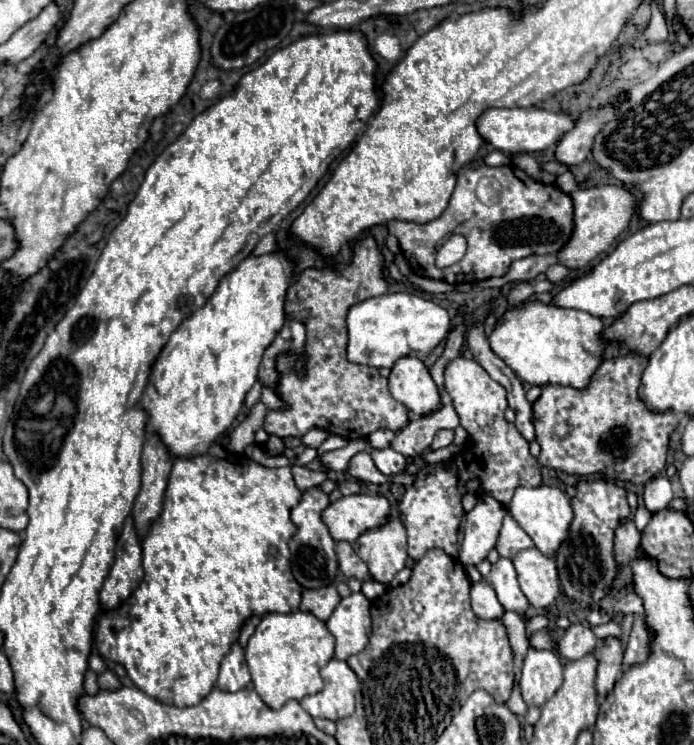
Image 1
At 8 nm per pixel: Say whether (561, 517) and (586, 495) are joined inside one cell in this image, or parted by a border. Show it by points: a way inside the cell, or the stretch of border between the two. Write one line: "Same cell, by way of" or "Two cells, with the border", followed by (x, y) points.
Two cells, with the border (554, 557), (559, 546), (567, 539), (568, 531), (573, 521), (574, 514), (571, 508), (570, 497)

